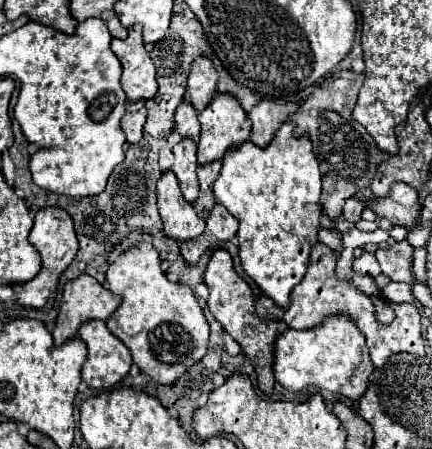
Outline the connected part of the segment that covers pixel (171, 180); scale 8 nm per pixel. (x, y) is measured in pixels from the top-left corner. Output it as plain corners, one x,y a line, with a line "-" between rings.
166,172
158,180
158,210
168,238
192,240
206,228
206,222
200,220
194,208
184,200
174,172

